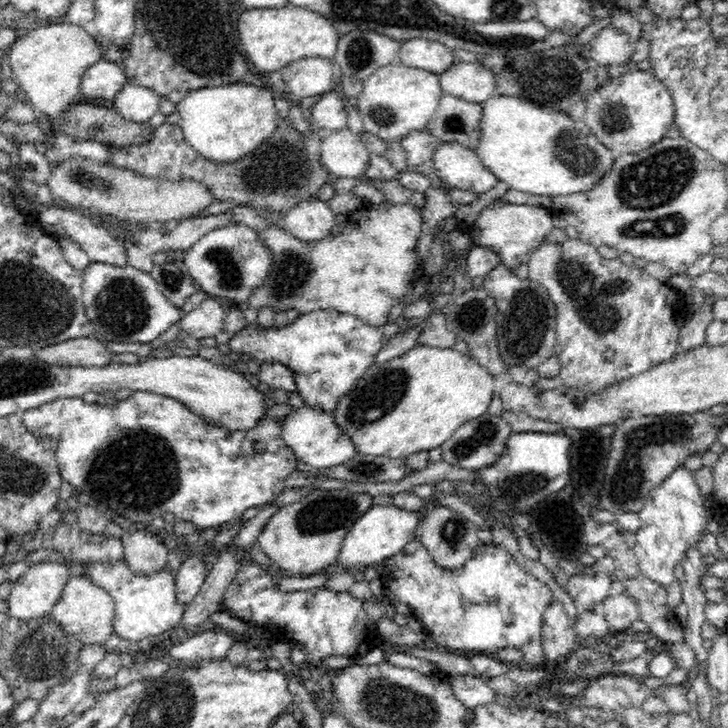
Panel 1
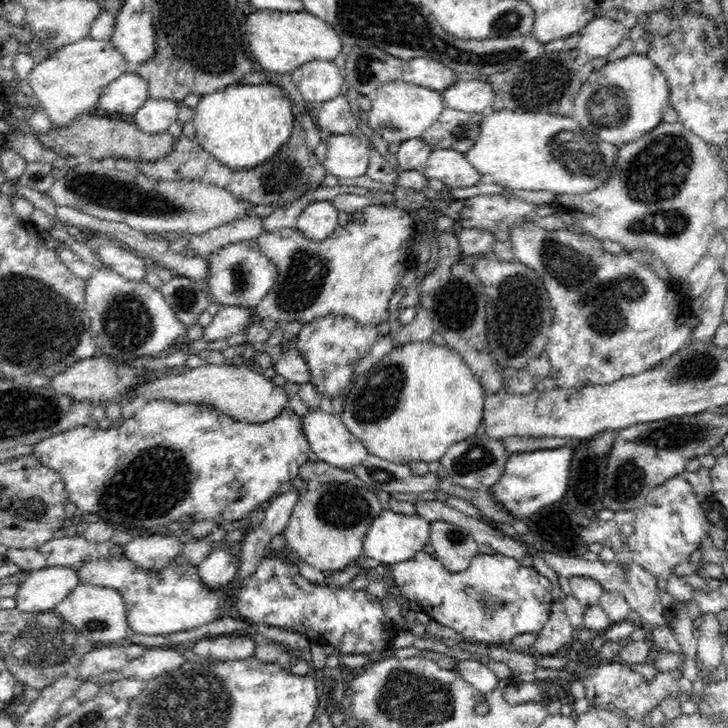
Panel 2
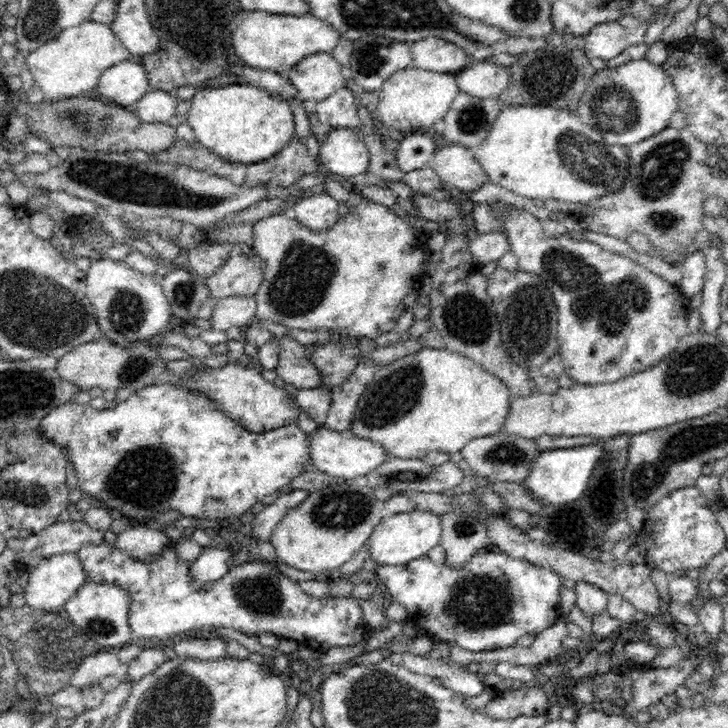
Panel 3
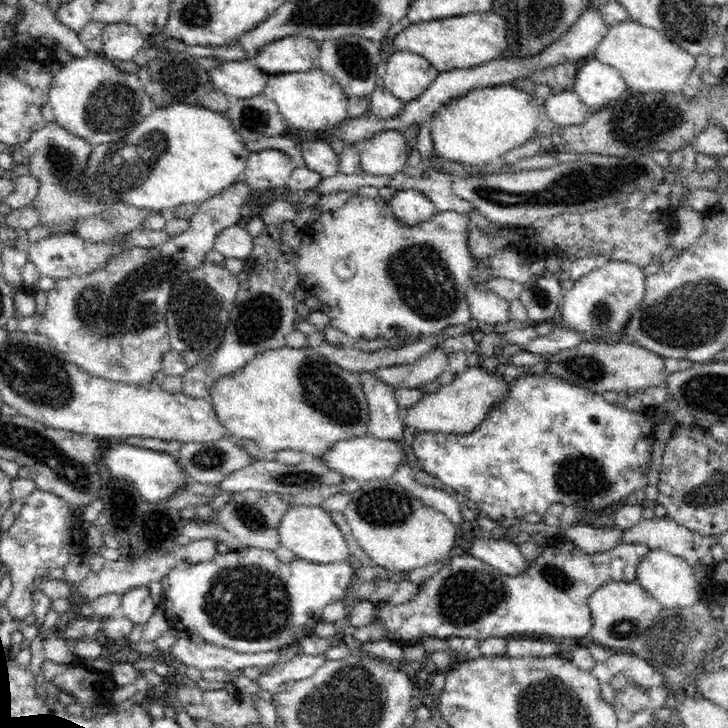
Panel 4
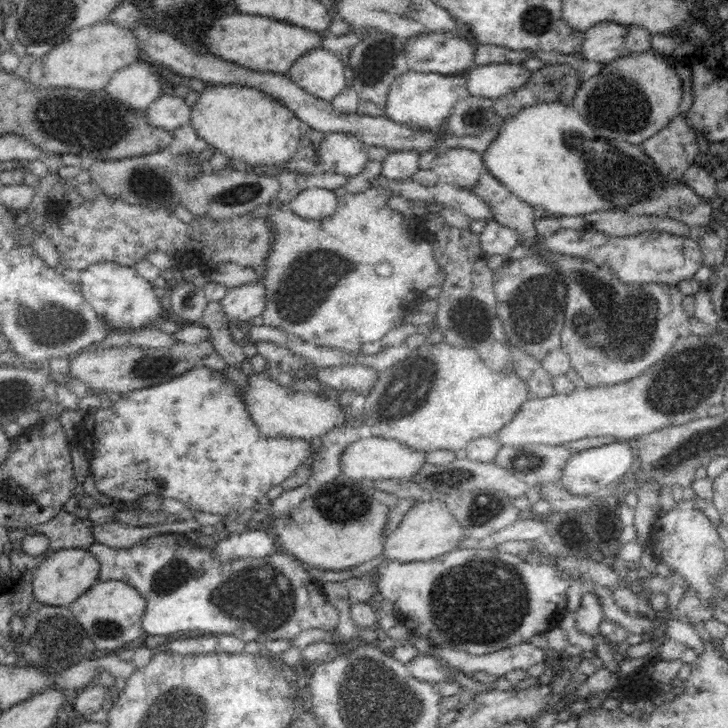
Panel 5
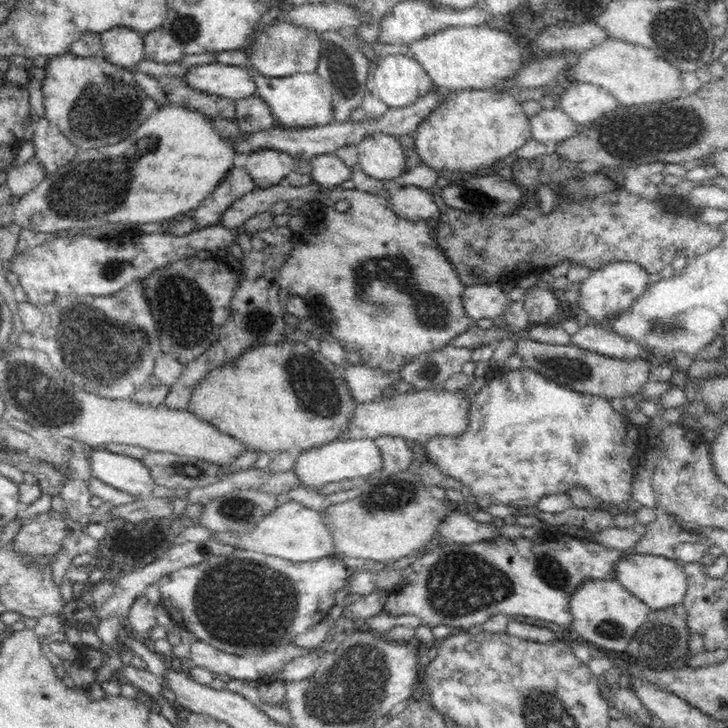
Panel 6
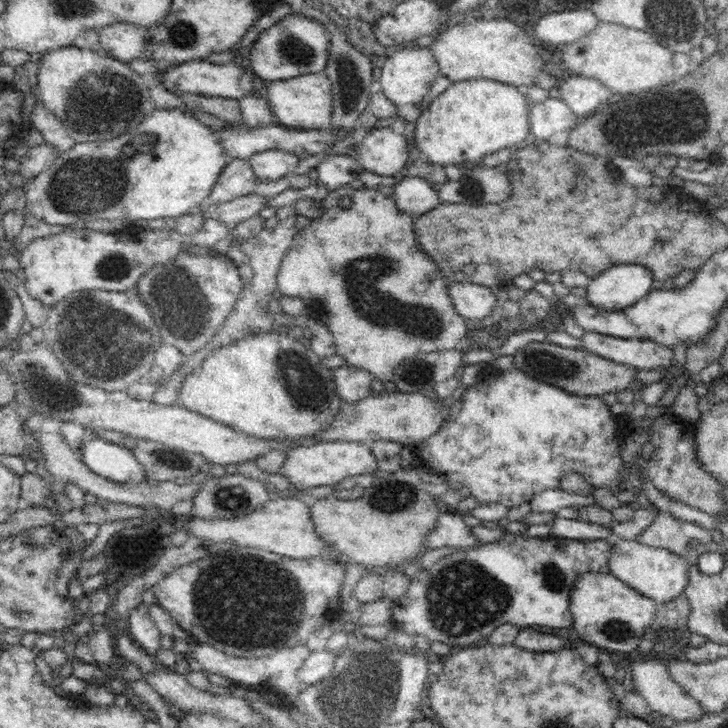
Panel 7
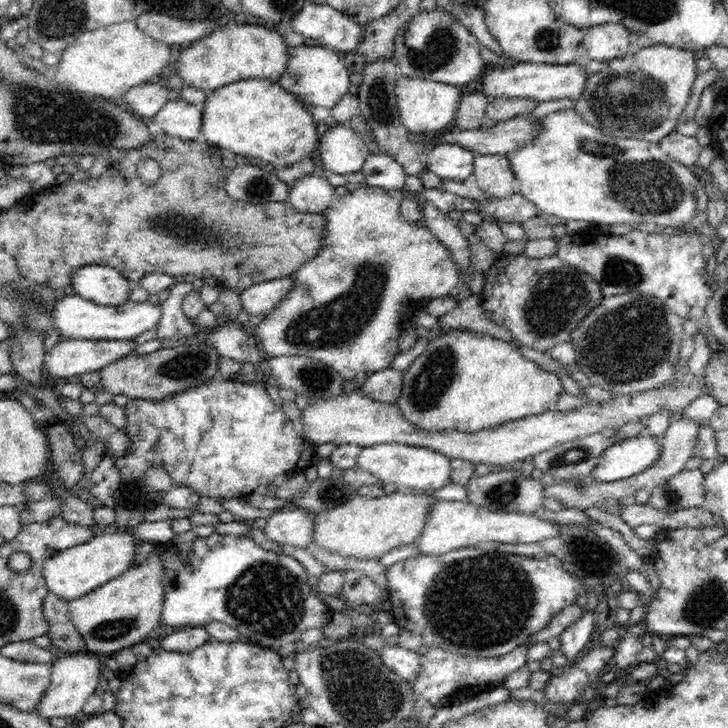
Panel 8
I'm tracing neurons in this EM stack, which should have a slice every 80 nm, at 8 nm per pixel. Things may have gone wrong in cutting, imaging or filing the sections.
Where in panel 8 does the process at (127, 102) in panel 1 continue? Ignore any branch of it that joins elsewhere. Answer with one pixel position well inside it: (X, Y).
(177, 118)

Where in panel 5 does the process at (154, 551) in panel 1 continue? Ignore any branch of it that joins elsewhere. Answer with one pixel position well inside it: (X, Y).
(116, 536)

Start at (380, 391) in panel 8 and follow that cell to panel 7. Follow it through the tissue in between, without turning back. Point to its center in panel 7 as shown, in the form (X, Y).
(352, 384)

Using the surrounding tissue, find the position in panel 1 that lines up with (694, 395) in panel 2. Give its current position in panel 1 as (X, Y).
(693, 392)

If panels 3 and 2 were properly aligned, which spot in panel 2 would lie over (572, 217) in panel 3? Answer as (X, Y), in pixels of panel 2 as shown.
(571, 213)

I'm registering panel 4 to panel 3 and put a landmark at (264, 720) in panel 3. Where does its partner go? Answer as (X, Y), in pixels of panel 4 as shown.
(463, 720)

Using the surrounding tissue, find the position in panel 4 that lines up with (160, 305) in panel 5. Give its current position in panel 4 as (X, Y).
(567, 305)

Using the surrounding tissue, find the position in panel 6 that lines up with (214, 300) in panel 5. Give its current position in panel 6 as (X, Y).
(516, 300)

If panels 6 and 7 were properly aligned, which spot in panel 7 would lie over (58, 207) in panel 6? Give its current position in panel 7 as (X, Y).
(64, 199)

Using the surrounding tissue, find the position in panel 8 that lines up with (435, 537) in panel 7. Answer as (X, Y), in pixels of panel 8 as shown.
(292, 537)

